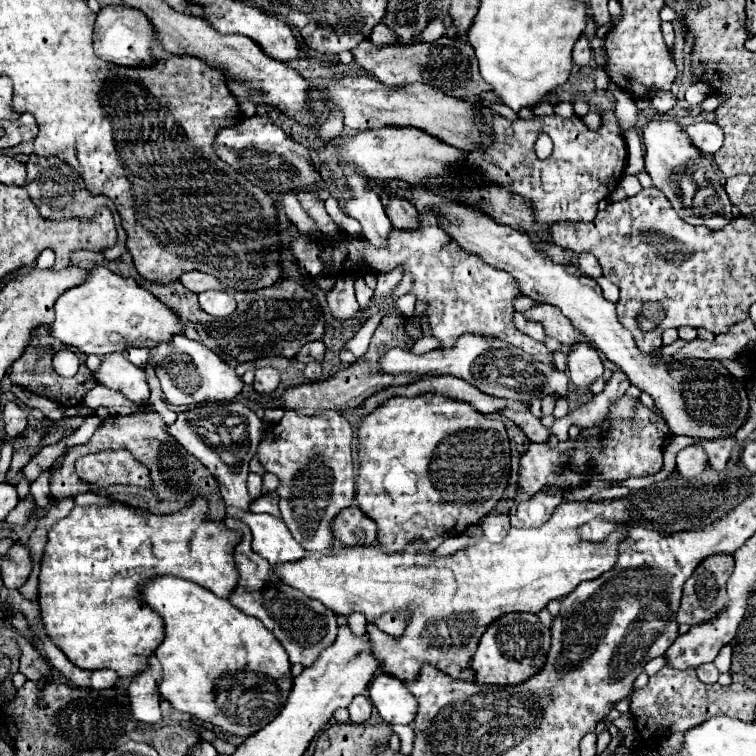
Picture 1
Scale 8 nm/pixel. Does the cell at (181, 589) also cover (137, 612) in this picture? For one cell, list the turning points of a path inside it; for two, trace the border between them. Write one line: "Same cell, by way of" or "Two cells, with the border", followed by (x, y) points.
Two cells, with the border (164, 621), (164, 619), (157, 615), (156, 611), (147, 607), (147, 604), (143, 601), (143, 596), (141, 595), (141, 589), (143, 588)

